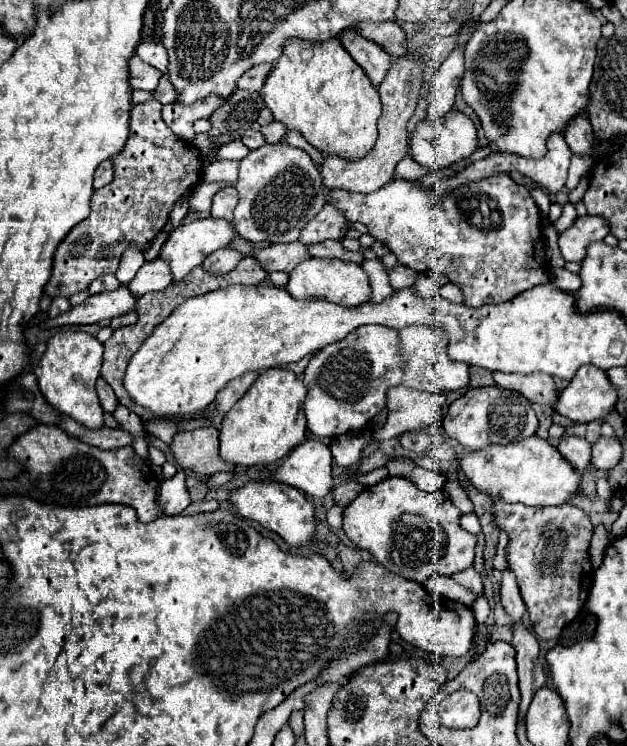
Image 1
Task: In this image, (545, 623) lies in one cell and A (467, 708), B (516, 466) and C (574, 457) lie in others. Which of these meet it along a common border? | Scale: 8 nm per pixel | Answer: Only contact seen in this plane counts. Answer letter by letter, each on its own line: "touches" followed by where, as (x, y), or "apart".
A: apart
B: touches (530, 505)
C: apart

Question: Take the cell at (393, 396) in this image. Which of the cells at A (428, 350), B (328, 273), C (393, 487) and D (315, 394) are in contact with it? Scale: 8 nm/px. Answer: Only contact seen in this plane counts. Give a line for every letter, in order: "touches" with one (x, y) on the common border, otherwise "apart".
A: touches (416, 389)
B: apart
C: apart
D: touches (387, 391)

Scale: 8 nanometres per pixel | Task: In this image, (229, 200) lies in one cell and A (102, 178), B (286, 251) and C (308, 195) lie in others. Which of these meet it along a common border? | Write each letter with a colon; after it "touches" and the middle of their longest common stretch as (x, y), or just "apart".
A: apart
B: apart
C: touches (236, 204)

